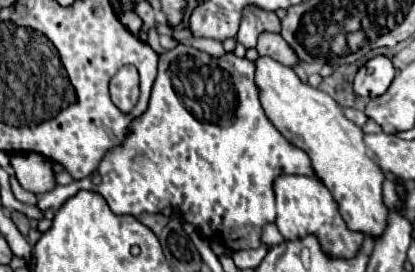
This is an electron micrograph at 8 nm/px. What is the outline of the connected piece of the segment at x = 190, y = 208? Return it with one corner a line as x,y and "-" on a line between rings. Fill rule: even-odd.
178,45
160,55
158,77
152,85
148,109
132,119
124,141
102,157
98,169
90,173
90,177
72,181
70,185
58,185
44,193
38,201
38,209
58,211
74,193
94,191
106,199
116,215
140,217
142,213
158,213
164,207
172,207
174,215
192,223
202,237
210,239
212,233
214,239
230,251
256,249
262,245
264,225
274,223
274,179
282,173
318,177
314,169
310,169
310,157
306,157
302,149
294,149
294,145
270,125
258,97
258,85
254,85
254,63
238,59
234,53
214,59
204,51

